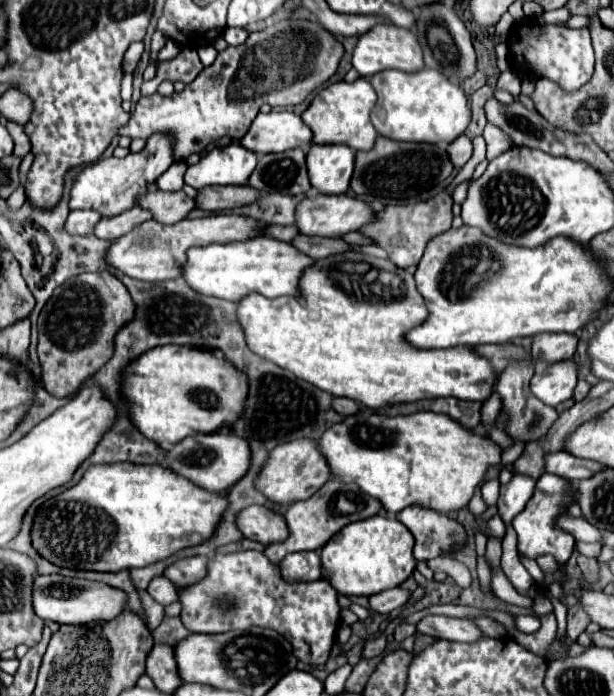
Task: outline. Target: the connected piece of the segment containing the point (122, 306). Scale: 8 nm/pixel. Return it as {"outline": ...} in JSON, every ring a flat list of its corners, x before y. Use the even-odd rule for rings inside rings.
{"outline":[[107,269,81,273,59,285,39,315,37,355,41,361,41,383,49,395,65,399,85,379,95,375,113,355,117,331,135,317,135,303,127,287]]}

